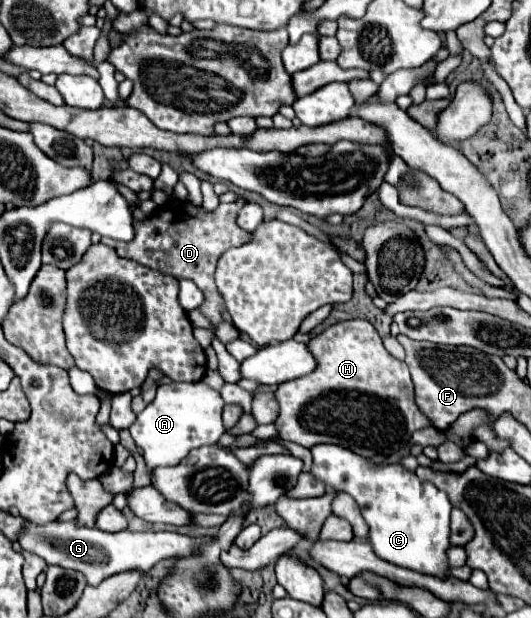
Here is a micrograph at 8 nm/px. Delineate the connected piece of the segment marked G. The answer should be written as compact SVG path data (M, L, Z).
M24 520L24 528L18 534L18 542L22 550L40 556L46 564L54 564L60 568L68 568L74 572L84 574L88 586L98 586L108 576L120 574L120 572L132 572L142 570L148 572L156 562L166 558L178 558L188 556L198 548L198 544L206 544L210 540L208 536L202 538L190 538L174 532L104 532L98 528L86 528L80 526L76 520L52 520L48 524L36 524L32 520Z

